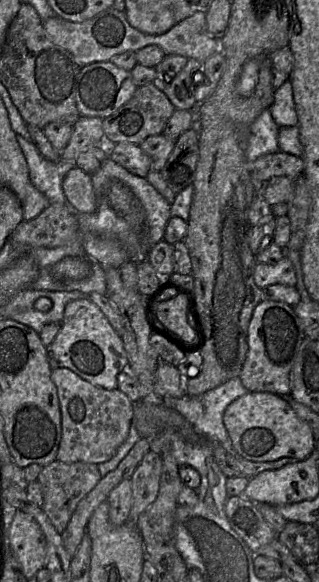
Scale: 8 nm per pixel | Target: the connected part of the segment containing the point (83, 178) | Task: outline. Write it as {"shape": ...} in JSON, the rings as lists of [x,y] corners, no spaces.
{"shape":[[[74,167],[64,177],[62,189],[67,202],[80,213],[94,213],[98,197],[93,188],[91,174]]]}

